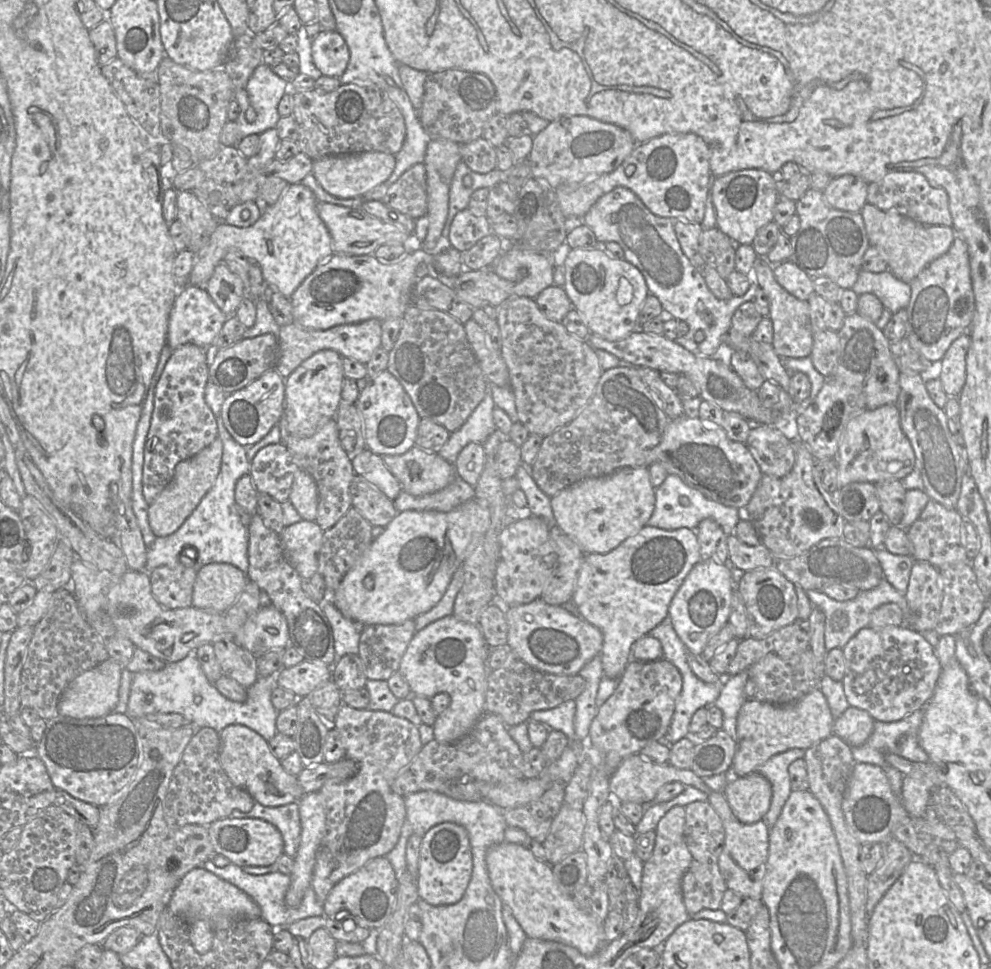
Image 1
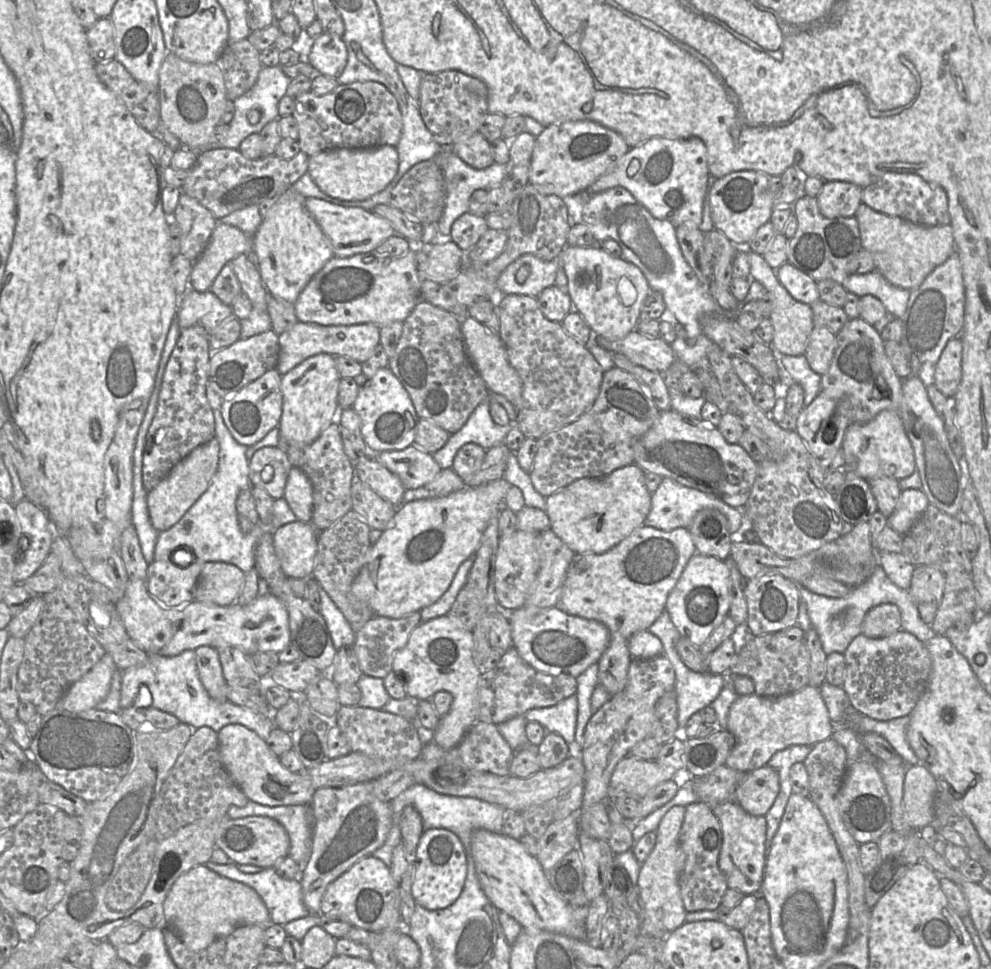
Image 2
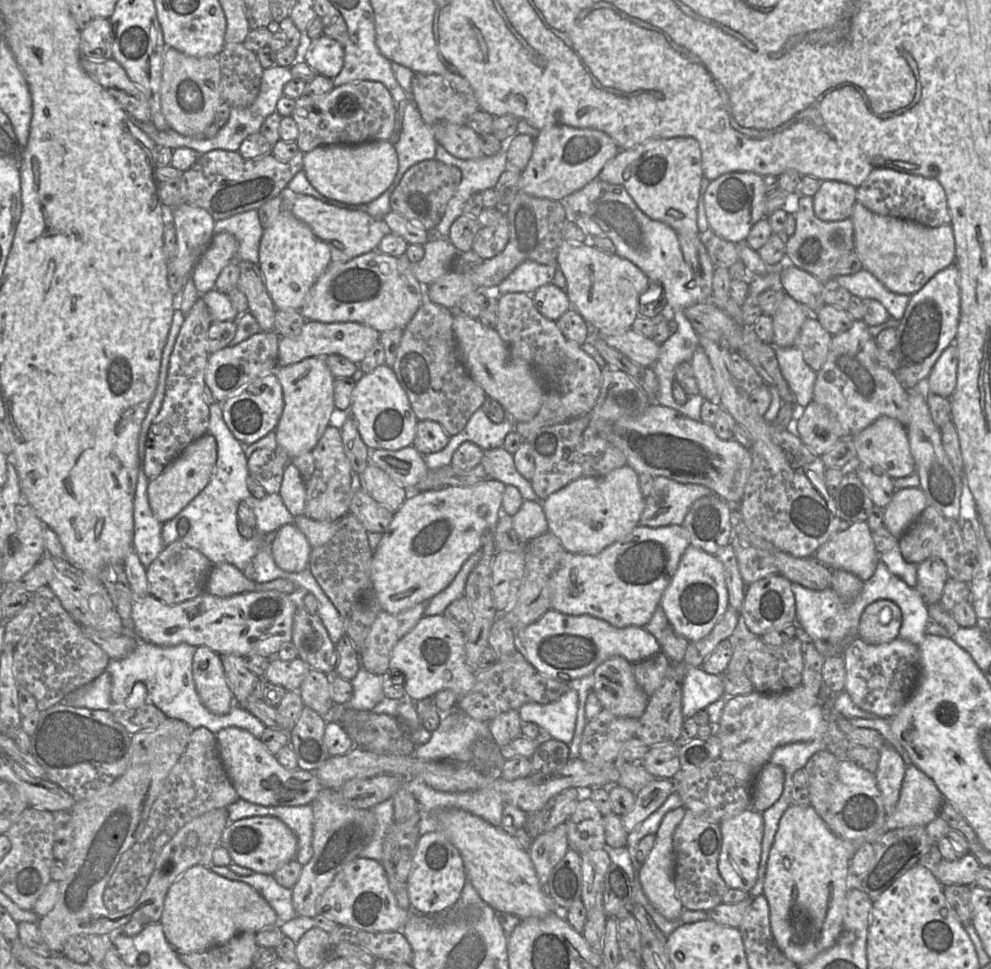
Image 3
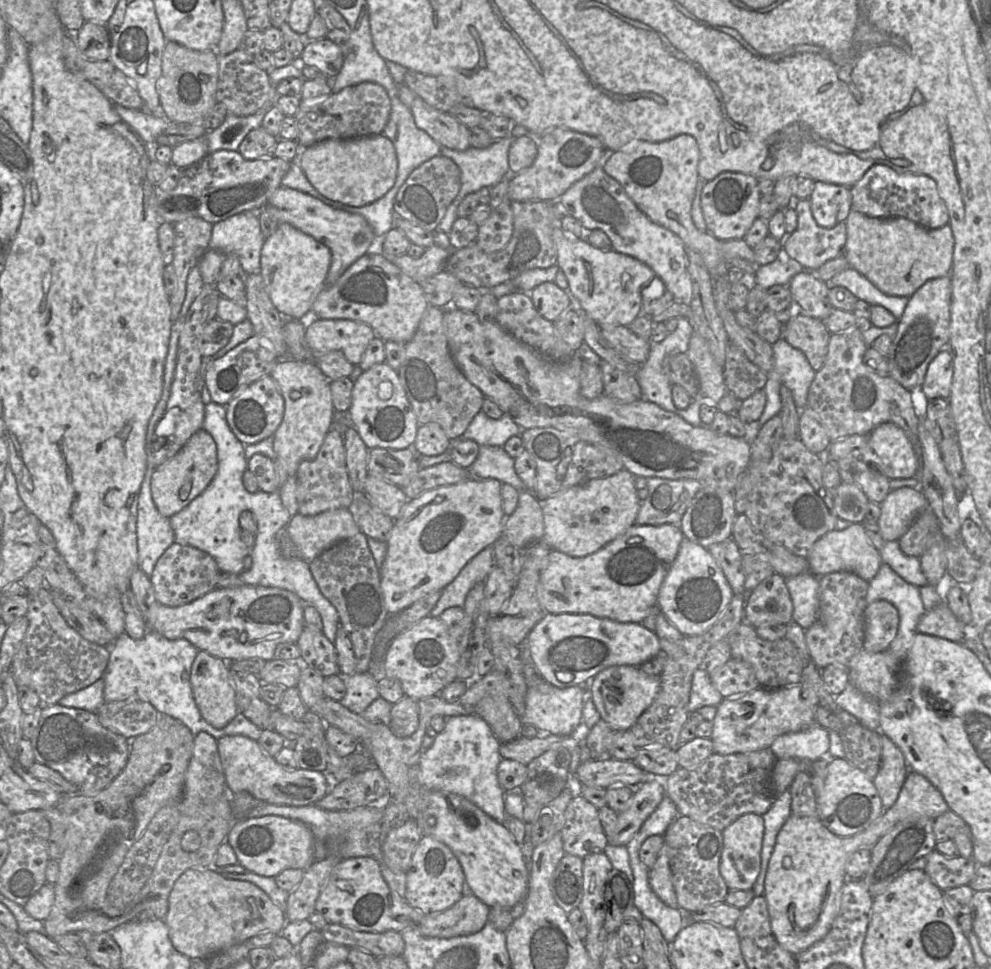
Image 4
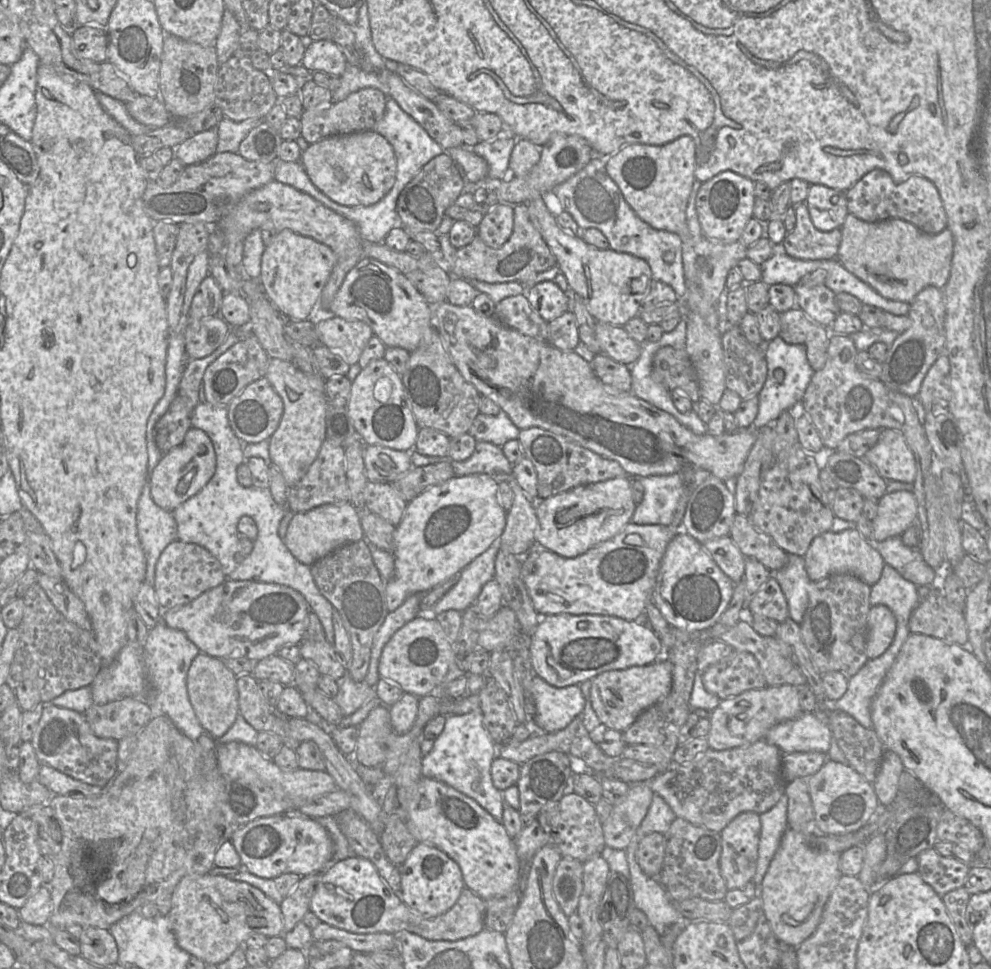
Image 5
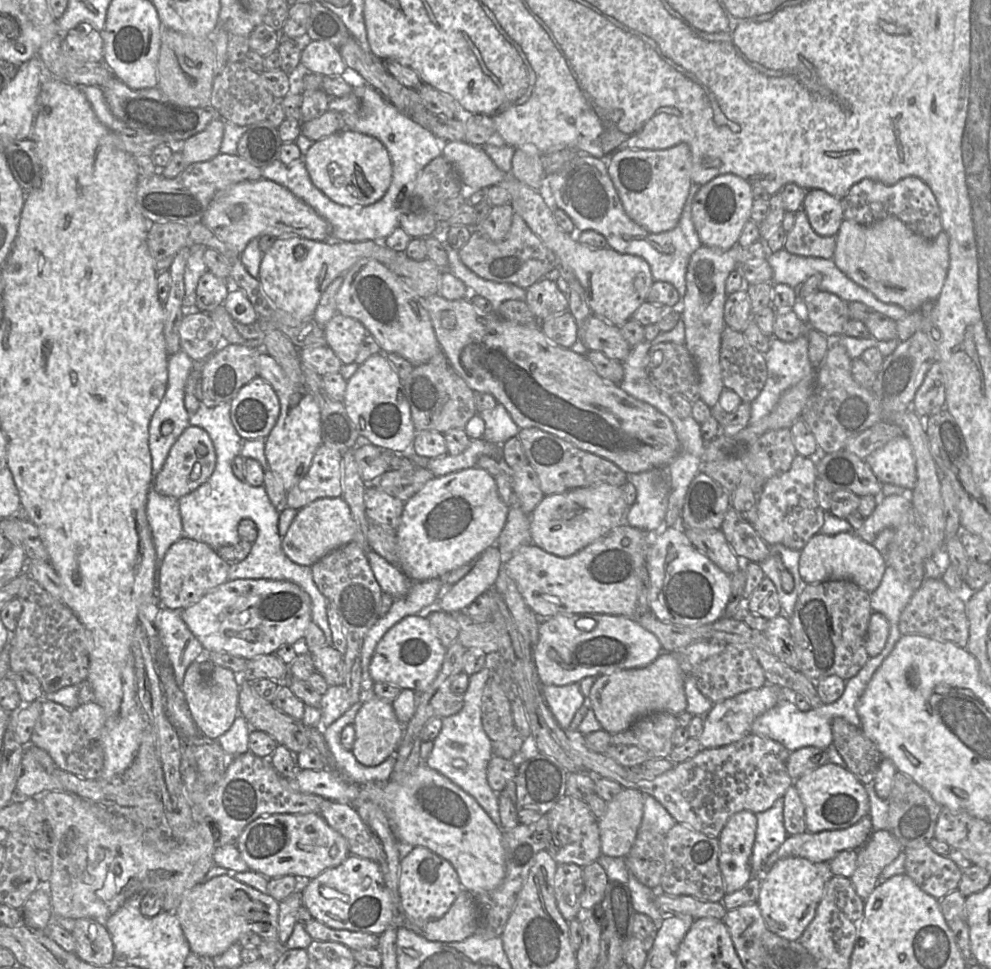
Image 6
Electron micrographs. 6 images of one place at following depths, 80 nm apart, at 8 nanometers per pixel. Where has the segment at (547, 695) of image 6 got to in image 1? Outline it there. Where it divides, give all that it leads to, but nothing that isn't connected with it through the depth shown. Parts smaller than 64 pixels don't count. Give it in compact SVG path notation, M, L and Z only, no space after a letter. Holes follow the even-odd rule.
M568 700L552 709L533 711L529 720L545 725L548 728L548 733L550 730L563 732L571 742L579 740L574 731L575 712L575 700Z

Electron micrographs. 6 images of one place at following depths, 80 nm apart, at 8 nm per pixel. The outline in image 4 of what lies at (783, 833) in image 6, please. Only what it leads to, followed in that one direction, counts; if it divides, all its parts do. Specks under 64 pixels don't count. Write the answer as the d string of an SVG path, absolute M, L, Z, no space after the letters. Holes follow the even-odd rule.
M787 789L781 795L774 796L775 798L771 807L762 815L764 818L764 837L761 851L760 873L752 888L755 896L764 895L768 864L776 844L777 835L792 814L792 796L790 789Z

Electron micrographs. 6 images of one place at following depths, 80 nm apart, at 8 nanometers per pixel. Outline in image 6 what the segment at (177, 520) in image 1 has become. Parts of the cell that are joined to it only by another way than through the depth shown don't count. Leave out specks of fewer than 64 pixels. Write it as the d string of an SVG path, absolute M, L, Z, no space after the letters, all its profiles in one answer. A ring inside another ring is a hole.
M189 425L171 447L154 481L156 492L179 499L205 483L216 466L216 452L209 434L199 426Z

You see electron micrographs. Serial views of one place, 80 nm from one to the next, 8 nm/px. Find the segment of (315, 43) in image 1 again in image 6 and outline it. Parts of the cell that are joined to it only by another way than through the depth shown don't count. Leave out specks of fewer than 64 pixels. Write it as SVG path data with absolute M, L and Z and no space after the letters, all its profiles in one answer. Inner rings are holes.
M312 40L303 46L301 66L307 72L321 75L342 75L347 71L339 48L326 41Z

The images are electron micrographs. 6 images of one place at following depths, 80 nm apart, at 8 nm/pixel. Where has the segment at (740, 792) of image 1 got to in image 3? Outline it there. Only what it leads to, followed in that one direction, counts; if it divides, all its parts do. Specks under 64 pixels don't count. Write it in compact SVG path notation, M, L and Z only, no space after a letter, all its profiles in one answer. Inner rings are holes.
M768 762L757 773L752 788L752 808L764 812L775 804L784 789L785 773L781 766Z

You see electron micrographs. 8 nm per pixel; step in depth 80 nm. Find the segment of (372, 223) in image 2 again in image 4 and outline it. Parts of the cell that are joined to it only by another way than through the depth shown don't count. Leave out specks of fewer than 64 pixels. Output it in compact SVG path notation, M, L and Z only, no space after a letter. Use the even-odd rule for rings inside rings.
M281 186L270 197L265 207L273 210L278 225L288 223L331 250L332 261L326 277L326 286L333 285L357 259L371 252L378 244L372 227L362 215L334 208L299 190Z

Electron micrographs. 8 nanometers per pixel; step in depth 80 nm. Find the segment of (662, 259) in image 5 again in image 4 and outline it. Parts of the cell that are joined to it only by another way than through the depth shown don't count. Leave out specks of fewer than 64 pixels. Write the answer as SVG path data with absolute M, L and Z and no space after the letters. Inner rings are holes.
M603 161L593 171L575 182L559 197L559 201L566 208L566 214L577 219L587 230L585 238L592 230L603 231L609 237L615 251L632 256L648 265L656 276L663 281L666 289L672 293L674 301L686 305L690 304L692 300L692 281L687 268L686 247L683 241L669 229L649 219L628 197L622 185L605 173Z

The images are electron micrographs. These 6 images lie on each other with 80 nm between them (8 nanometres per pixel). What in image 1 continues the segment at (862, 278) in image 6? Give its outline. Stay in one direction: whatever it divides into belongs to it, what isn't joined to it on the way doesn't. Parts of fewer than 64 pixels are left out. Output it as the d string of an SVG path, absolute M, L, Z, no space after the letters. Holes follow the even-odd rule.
M866 203L860 211L870 245L883 254L888 270L898 279L911 283L933 260L945 254L951 247L956 232L952 226L925 225L899 213L884 211Z

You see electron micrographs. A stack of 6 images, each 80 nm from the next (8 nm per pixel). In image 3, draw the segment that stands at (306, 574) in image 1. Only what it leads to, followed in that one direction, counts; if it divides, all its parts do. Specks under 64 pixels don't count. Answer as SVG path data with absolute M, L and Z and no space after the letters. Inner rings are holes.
M290 523L277 531L270 549L275 564L281 570L298 573L309 567L313 548L296 525Z

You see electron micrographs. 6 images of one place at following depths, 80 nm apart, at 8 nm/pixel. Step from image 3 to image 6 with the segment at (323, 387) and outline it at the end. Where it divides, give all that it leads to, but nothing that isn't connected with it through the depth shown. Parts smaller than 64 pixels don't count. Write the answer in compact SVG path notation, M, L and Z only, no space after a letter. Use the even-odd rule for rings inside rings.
M258 351L257 368L258 376L272 386L280 401L278 421L265 438L265 456L272 473L281 480L288 492L307 474L322 444L320 408L304 385L295 385L265 351Z

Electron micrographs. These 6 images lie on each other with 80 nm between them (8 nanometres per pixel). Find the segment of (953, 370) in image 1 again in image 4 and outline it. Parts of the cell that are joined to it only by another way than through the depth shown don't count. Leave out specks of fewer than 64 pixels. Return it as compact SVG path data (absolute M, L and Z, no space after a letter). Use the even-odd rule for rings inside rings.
M943 348L928 365L916 401L922 403L934 398L948 399L953 377L953 359L948 348Z

